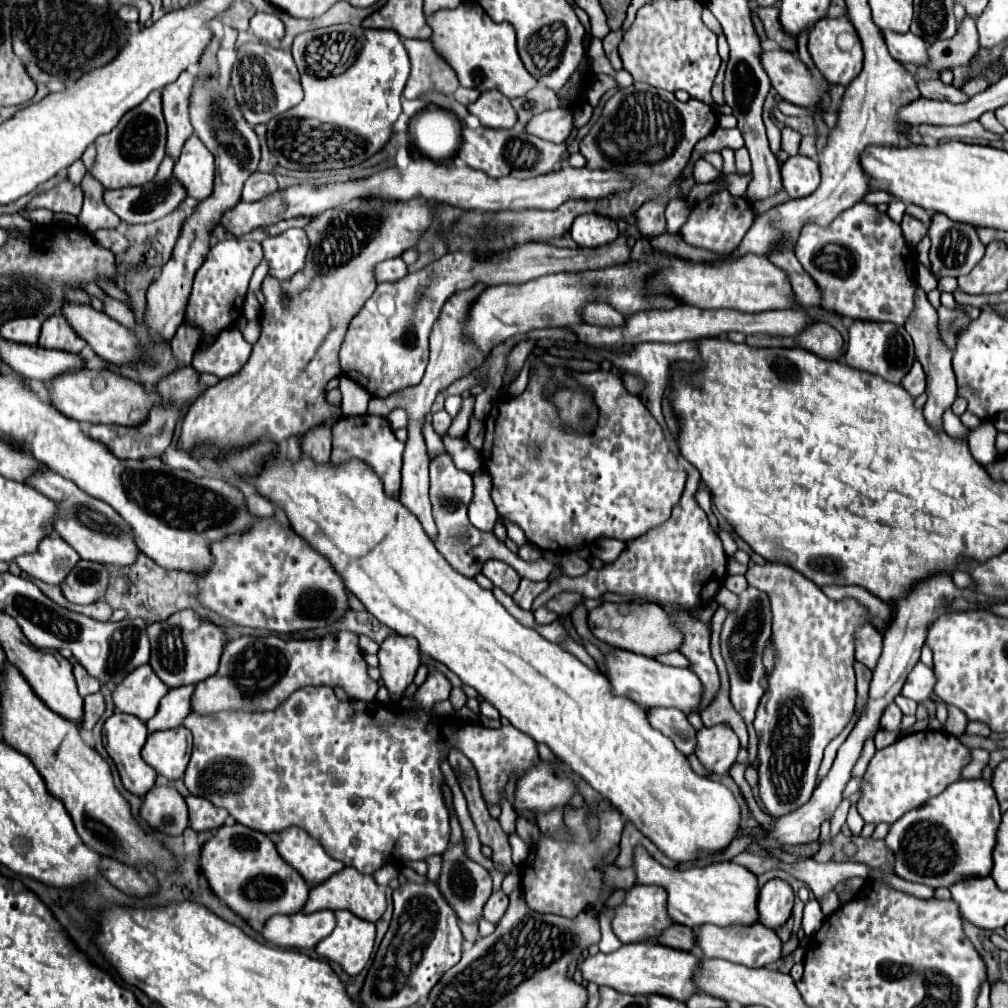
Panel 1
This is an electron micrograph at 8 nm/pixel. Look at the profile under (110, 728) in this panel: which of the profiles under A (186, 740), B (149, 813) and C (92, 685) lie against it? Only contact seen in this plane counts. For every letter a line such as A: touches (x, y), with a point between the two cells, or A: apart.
A: touches (144, 759)
B: touches (147, 792)
C: apart

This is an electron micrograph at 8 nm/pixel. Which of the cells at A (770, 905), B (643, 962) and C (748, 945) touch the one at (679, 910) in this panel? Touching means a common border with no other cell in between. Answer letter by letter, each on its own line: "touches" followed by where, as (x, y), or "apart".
A: touches (757, 905)
B: apart
C: touches (725, 925)

